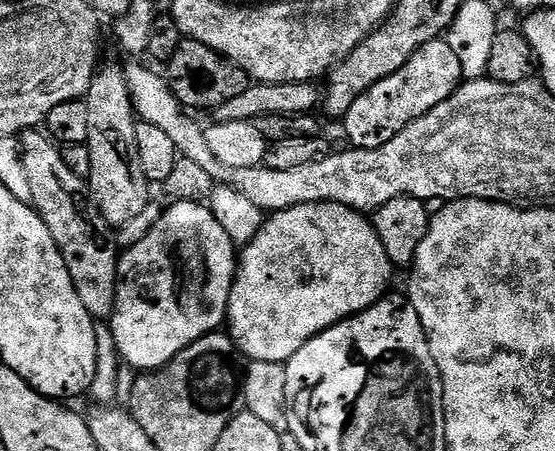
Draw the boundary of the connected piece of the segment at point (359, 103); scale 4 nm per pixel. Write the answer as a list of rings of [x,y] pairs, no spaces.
[[[445,40],[424,44],[424,48],[417,50],[412,60],[400,68],[400,72],[384,76],[380,84],[372,84],[372,88],[352,104],[344,119],[346,138],[350,141],[347,143],[356,150],[375,150],[388,144],[388,140],[392,140],[392,136],[400,133],[409,122],[415,122],[420,116],[432,112],[432,108],[444,104],[463,81],[460,59],[452,48],[448,48]]]

